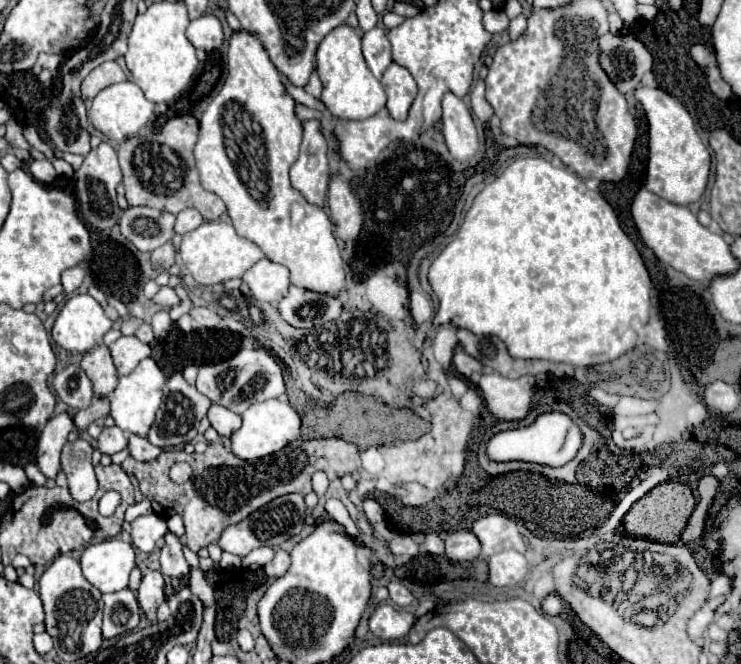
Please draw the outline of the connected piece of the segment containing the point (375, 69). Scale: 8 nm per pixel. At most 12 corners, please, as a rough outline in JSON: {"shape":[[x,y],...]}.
{"shape":[[381,27],[363,33],[363,55],[381,79],[391,65],[391,43]]}

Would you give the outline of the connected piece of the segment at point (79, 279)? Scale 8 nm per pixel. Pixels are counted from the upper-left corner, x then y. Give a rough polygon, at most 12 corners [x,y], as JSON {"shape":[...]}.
{"shape":[[71,267],[61,275],[65,293],[83,283],[83,267]]}

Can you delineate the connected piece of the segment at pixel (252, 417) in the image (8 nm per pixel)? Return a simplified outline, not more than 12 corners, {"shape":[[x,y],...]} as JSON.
{"shape":[[269,399],[243,413],[231,451],[259,459],[297,439],[301,419]]}

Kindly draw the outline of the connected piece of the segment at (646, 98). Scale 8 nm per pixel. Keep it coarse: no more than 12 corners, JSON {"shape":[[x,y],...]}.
{"shape":[[661,89],[649,121],[645,187],[675,205],[707,187],[711,157],[691,115]]}

